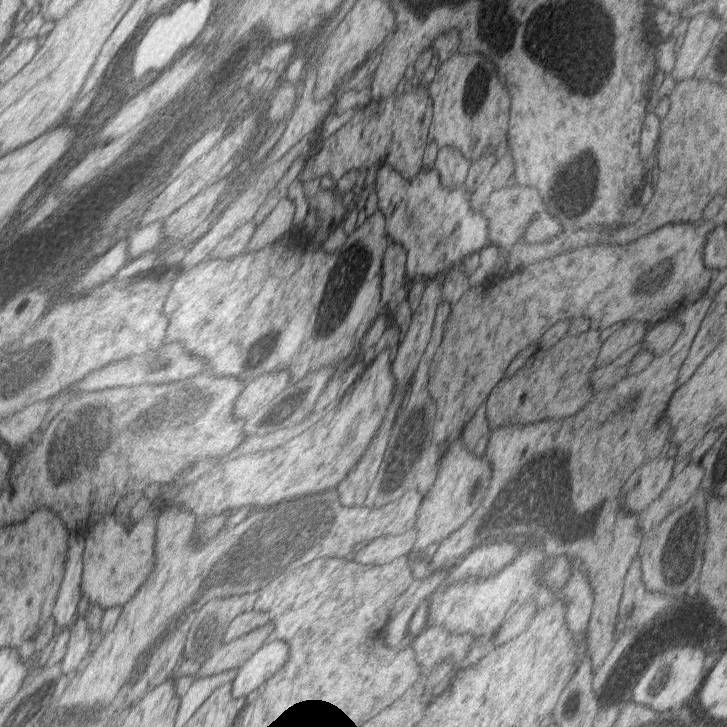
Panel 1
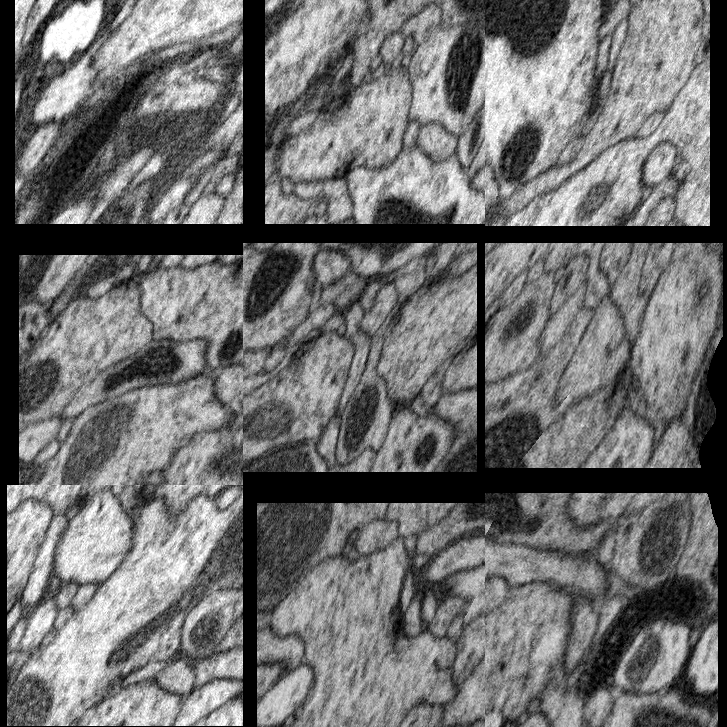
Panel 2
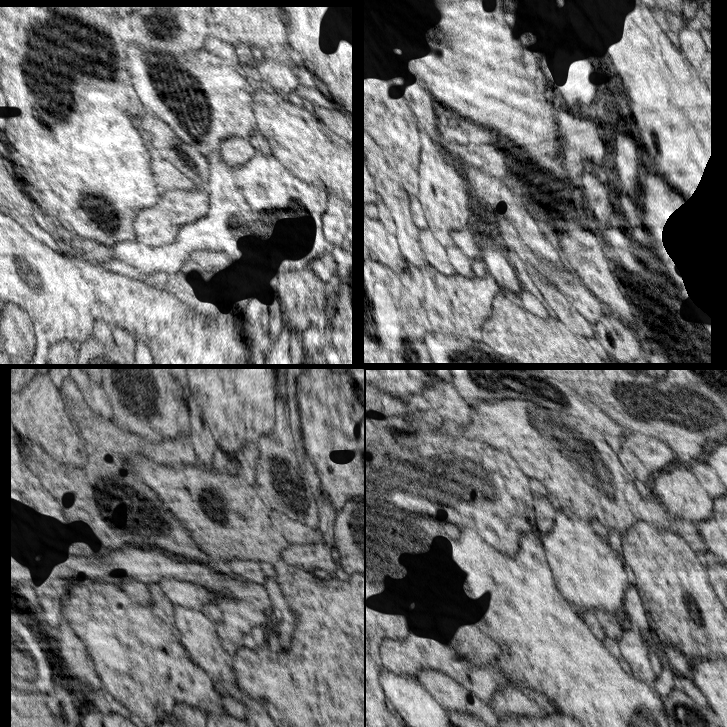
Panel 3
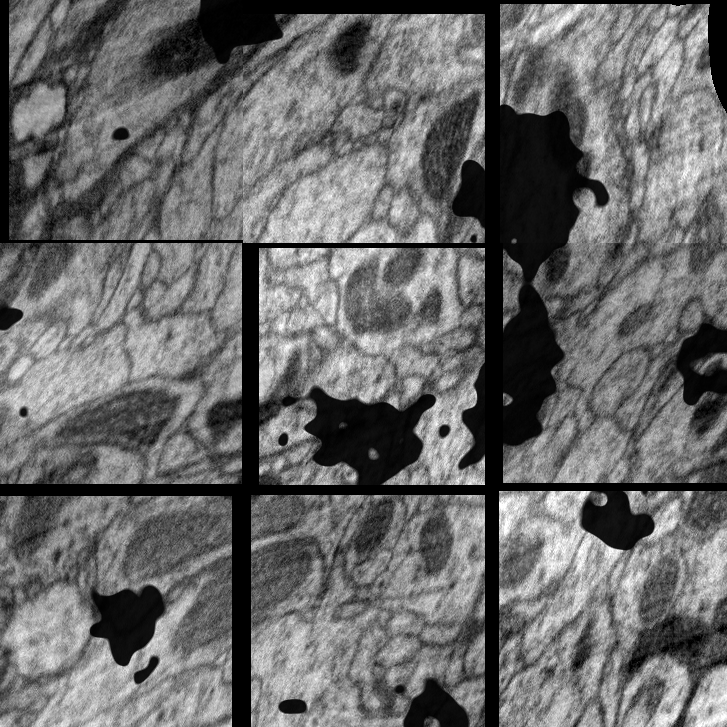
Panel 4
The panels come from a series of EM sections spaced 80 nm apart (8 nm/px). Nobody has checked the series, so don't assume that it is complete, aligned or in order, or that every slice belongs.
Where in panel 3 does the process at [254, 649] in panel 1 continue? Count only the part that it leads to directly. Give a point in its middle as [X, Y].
[444, 689]

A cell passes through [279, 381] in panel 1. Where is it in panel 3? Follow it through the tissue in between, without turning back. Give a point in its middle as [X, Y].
[442, 396]

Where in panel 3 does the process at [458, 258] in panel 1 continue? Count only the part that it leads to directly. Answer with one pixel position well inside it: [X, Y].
[270, 215]

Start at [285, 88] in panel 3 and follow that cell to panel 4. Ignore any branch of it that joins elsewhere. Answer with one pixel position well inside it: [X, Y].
[359, 121]

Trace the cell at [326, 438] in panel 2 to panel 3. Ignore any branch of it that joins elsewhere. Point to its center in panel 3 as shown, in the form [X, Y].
[335, 687]

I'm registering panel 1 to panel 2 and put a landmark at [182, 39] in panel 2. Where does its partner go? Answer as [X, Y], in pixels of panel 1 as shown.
[262, 34]

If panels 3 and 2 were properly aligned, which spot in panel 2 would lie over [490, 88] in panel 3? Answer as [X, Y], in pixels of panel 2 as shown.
[162, 21]

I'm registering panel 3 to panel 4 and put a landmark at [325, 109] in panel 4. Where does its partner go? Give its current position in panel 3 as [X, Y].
[315, 64]

